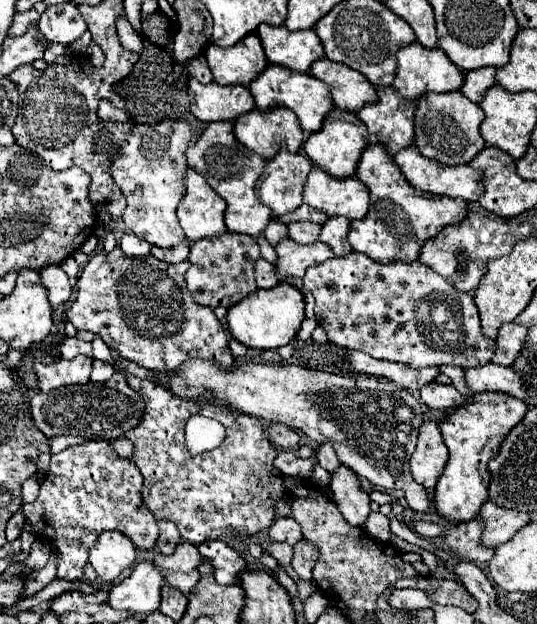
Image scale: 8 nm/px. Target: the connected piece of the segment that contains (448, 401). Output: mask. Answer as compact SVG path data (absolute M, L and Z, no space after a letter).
M431 382L431 384L423 386L419 392L423 394L423 402L429 408L443 408L443 410L445 408L457 408L467 400L459 394L459 390L455 386L445 386L439 382Z

